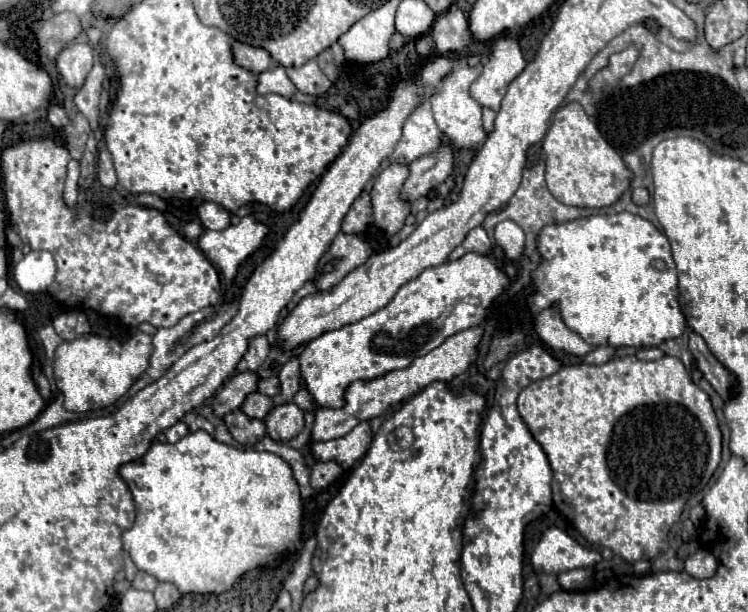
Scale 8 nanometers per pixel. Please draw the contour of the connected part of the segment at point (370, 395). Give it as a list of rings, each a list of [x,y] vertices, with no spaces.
[[[472,327],[472,329],[460,331],[452,337],[448,337],[440,347],[436,347],[428,355],[414,359],[412,365],[406,367],[404,371],[392,371],[392,375],[384,375],[384,379],[352,383],[352,387],[348,387],[348,391],[346,391],[346,405],[342,409],[332,411],[326,407],[318,407],[318,411],[314,415],[310,443],[344,437],[348,431],[352,431],[352,427],[358,425],[358,421],[370,421],[370,419],[382,415],[390,405],[410,399],[412,395],[416,395],[418,391],[428,387],[430,383],[434,383],[434,381],[446,381],[448,383],[454,377],[462,375],[478,355],[478,345],[480,345],[482,333],[484,333],[482,327]]]

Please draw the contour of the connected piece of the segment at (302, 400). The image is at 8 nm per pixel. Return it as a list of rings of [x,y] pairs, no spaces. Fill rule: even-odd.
[[[300,389],[300,391],[294,395],[294,403],[296,403],[302,411],[314,411],[314,409],[316,409],[314,403],[312,403],[312,399],[310,399],[310,395],[308,395],[308,391],[304,391],[304,389]]]

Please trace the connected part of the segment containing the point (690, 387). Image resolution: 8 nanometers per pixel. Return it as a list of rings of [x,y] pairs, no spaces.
[[[630,355],[624,357],[616,357],[610,359],[604,365],[564,365],[560,371],[556,371],[554,375],[534,381],[528,387],[522,389],[522,393],[518,395],[518,413],[524,419],[526,427],[530,429],[532,437],[540,443],[540,447],[544,449],[550,467],[552,467],[552,501],[556,505],[556,509],[594,545],[604,545],[608,549],[612,549],[618,557],[626,559],[628,563],[636,563],[640,559],[654,559],[662,553],[666,553],[668,549],[668,527],[672,527],[684,509],[686,499],[690,497],[690,493],[698,493],[706,487],[706,483],[710,481],[710,477],[714,475],[718,463],[720,463],[720,449],[722,449],[722,433],[710,403],[710,397],[690,381],[682,361],[678,357],[662,357],[658,361],[638,361],[636,357]]]

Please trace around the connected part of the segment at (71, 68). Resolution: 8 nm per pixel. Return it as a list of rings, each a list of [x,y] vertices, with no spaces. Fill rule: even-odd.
[[[70,43],[56,59],[58,73],[68,87],[82,87],[94,63],[94,53],[88,43]]]

